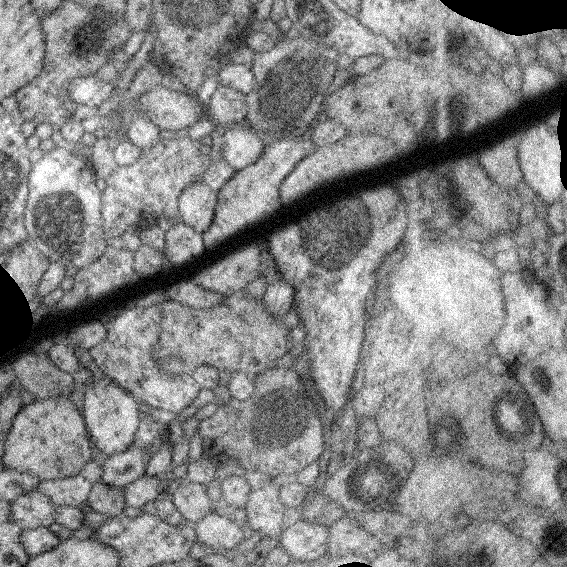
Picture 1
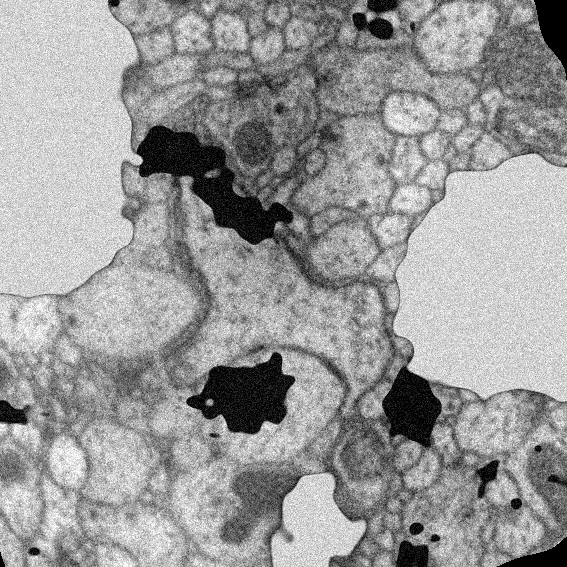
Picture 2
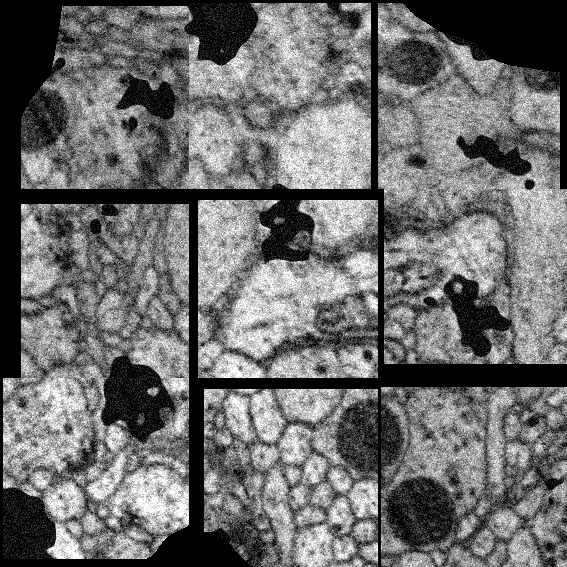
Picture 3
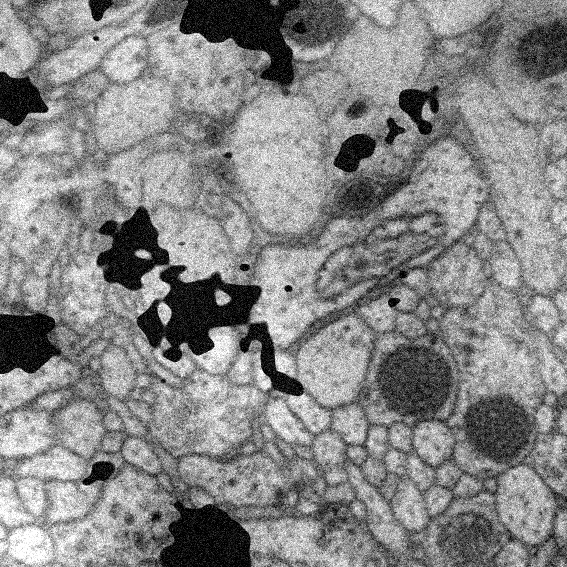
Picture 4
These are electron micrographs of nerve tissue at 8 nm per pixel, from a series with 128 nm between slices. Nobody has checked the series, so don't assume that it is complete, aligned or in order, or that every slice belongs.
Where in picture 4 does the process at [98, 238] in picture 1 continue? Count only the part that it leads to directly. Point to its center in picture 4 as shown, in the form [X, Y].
[336, 549]

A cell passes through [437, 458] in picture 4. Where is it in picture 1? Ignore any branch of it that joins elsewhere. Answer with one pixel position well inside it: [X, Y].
[112, 417]

